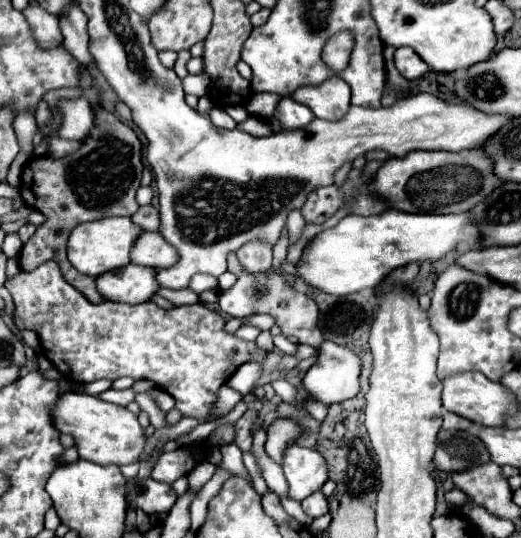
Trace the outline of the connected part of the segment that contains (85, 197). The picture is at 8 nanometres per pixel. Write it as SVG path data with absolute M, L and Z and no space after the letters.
M104 108L94 110L94 128L84 138L80 150L66 158L34 158L22 170L20 194L30 208L40 210L46 216L46 222L38 226L36 234L24 244L20 252L22 270L34 270L48 260L56 260L64 278L82 294L88 296L94 304L102 302L102 296L96 290L94 278L90 276L68 276L66 260L66 240L70 230L80 222L100 220L106 216L132 216L138 210L136 190L142 180L142 144L136 132L124 124L114 114Z

